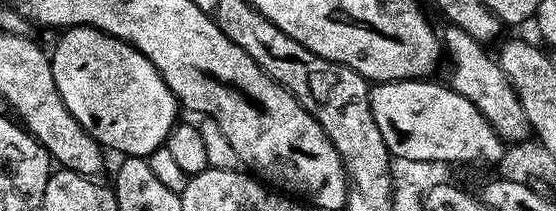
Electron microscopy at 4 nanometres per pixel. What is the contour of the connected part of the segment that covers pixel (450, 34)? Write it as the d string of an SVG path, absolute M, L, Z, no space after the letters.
M447 25L445 29L444 50L448 55L448 62L450 58L450 79L448 79L450 89L464 96L466 100L471 100L472 104L476 105L477 110L488 120L490 126L501 135L503 141L525 141L530 134L527 117L524 116L524 110L520 107L519 98L516 96L508 76L504 76L504 72L500 68L497 59L491 54L491 51L490 54L486 51L489 49L483 43L478 42L472 36L468 36L468 32L464 32L452 25Z

